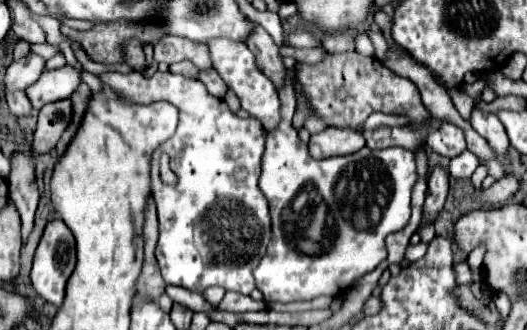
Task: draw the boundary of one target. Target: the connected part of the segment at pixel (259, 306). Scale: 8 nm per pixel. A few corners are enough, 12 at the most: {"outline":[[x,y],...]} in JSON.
{"outline":[[227,291],[221,304],[223,312],[243,314],[269,310],[265,300],[255,302],[251,296]]}

